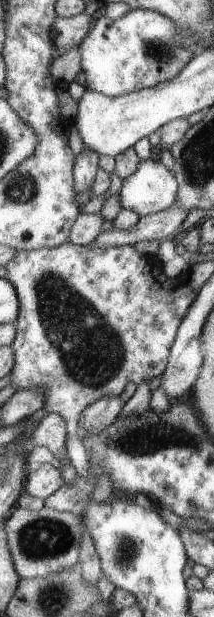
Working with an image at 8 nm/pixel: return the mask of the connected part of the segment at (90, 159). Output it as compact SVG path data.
M86 148L83 152L75 162L75 191L80 208L92 200L92 186L100 169L100 162L97 161L99 154Z

